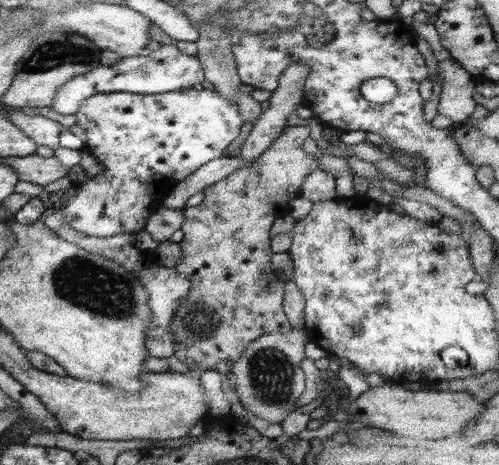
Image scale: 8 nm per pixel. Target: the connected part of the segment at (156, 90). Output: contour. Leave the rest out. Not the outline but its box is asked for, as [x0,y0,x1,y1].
[52,45,205,115]

